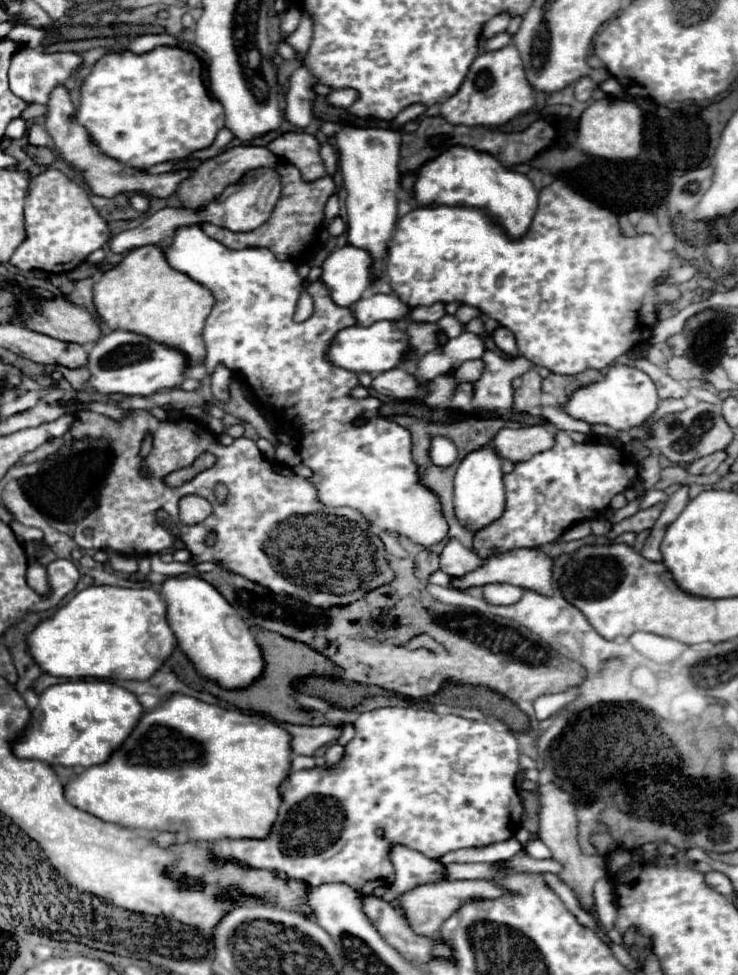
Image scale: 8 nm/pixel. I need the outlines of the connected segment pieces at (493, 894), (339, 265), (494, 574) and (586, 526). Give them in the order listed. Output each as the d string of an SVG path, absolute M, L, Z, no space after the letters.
M477 879L477 881L441 881L441 883L431 883L431 885L421 885L415 887L413 891L407 891L401 895L401 909L405 911L411 927L419 935L435 935L439 927L453 915L457 913L469 899L499 899L507 895L509 891L493 881Z
M345 245L335 249L323 263L323 281L327 283L333 301L341 307L357 303L373 277L373 257L359 247Z
M513 549L513 551L485 559L485 563L469 575L453 577L453 587L469 589L469 587L479 587L479 585L487 585L487 583L511 583L511 585L519 585L523 589L531 589L531 591L537 591L537 593L549 597L549 595L553 595L551 577L553 577L553 559L549 555L545 555L539 549Z
M585 520L573 524L568 530L566 530L562 536L562 541L572 541L582 539L591 534L591 521Z

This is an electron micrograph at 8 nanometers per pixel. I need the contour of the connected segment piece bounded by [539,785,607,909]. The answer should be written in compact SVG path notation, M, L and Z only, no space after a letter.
M545 785L539 789L541 793L541 815L539 815L539 837L541 841L551 849L553 859L563 863L563 871L559 873L559 879L567 883L579 897L583 909L593 909L593 885L597 879L605 877L605 863L601 855L583 855L577 843L577 817L575 817L575 805L571 797L557 789L555 785Z

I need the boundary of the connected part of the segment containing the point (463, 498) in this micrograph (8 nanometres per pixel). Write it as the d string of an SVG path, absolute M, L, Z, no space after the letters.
M483 445L465 455L455 473L455 495L453 495L455 515L469 531L481 529L491 521L499 519L505 509L505 487L503 487L503 471L501 457L491 445Z

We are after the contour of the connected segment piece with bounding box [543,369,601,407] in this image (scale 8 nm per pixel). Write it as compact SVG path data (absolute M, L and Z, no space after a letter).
M591 369L579 373L579 375L571 377L571 379L567 375L555 375L555 373L551 373L547 379L543 379L543 391L549 393L549 395L553 395L555 401L557 401L557 405L563 407L577 389L587 387L587 385L591 385L597 379L601 379L601 373L599 371L591 371Z

